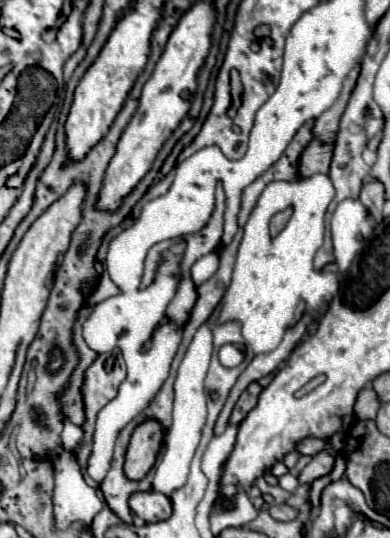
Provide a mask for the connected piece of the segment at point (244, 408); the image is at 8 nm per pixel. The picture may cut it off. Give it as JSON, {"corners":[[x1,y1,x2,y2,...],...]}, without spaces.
{"corners":[[252,383,252,385,244,391,244,395,240,395,240,399,238,399,238,403,236,403,234,411,232,411,232,417,230,417,230,423,232,423,232,425,240,425,240,423,244,421,244,417,248,415,248,411,256,405,256,399,258,399,260,391,262,391,262,387,260,387,258,383]]}

